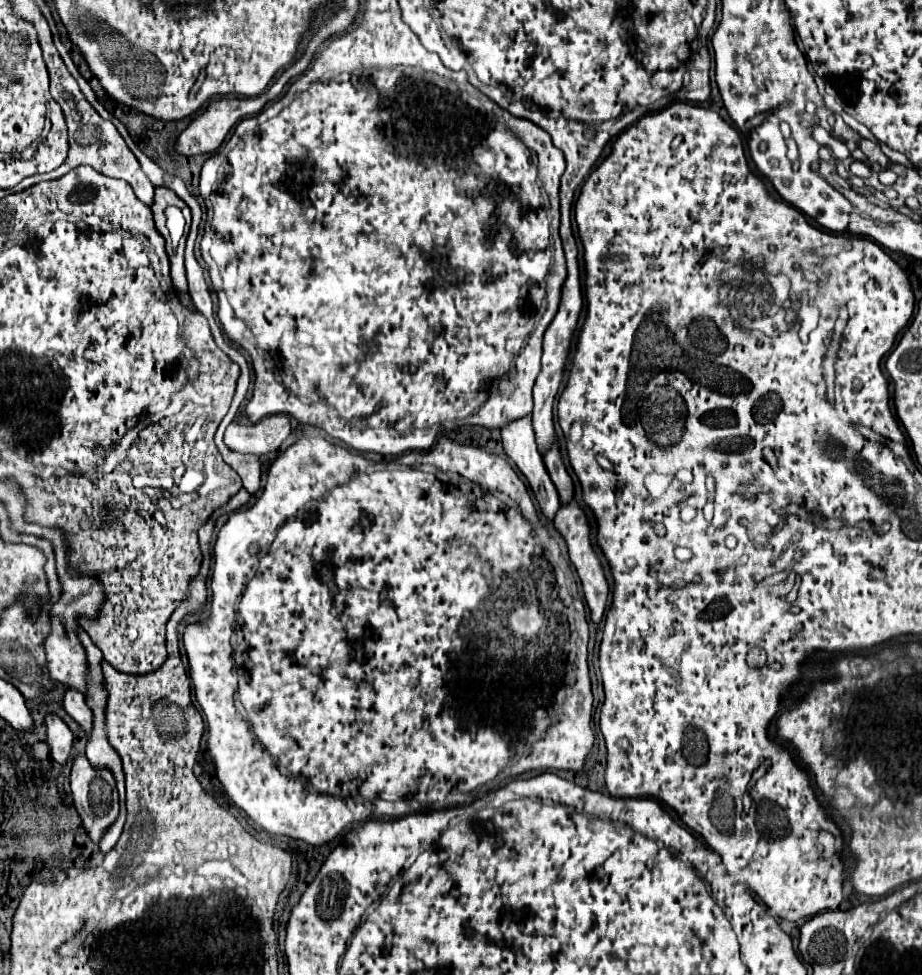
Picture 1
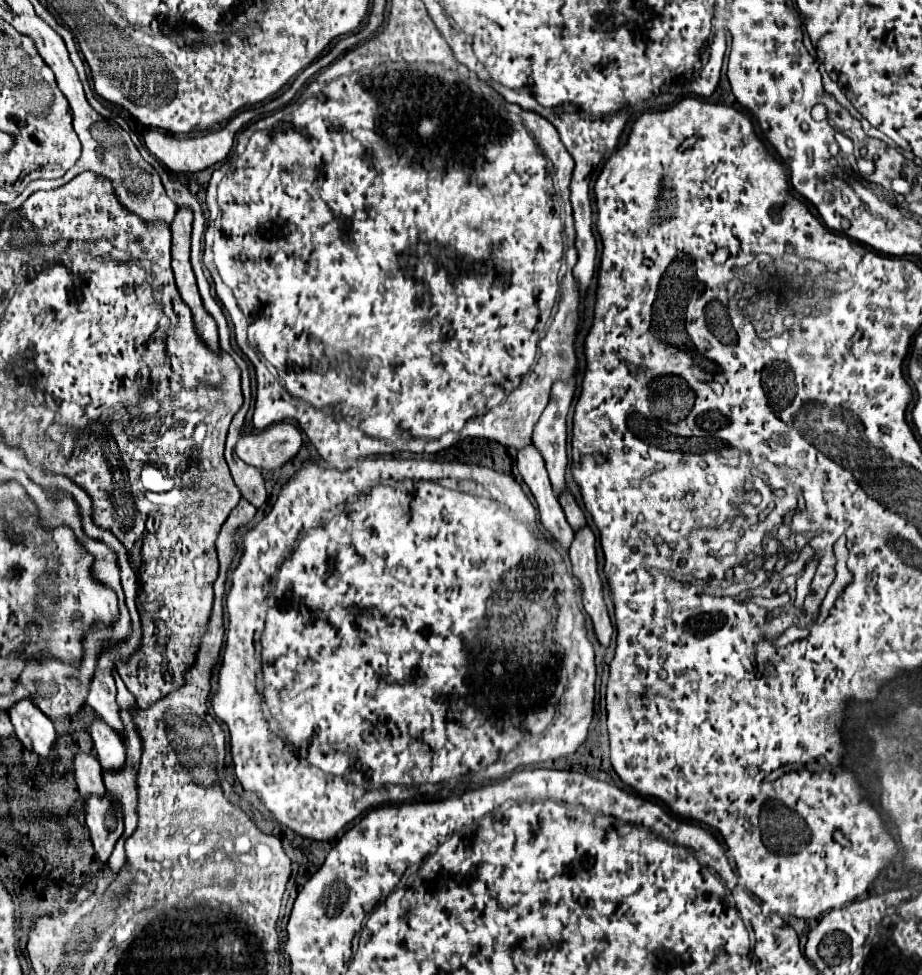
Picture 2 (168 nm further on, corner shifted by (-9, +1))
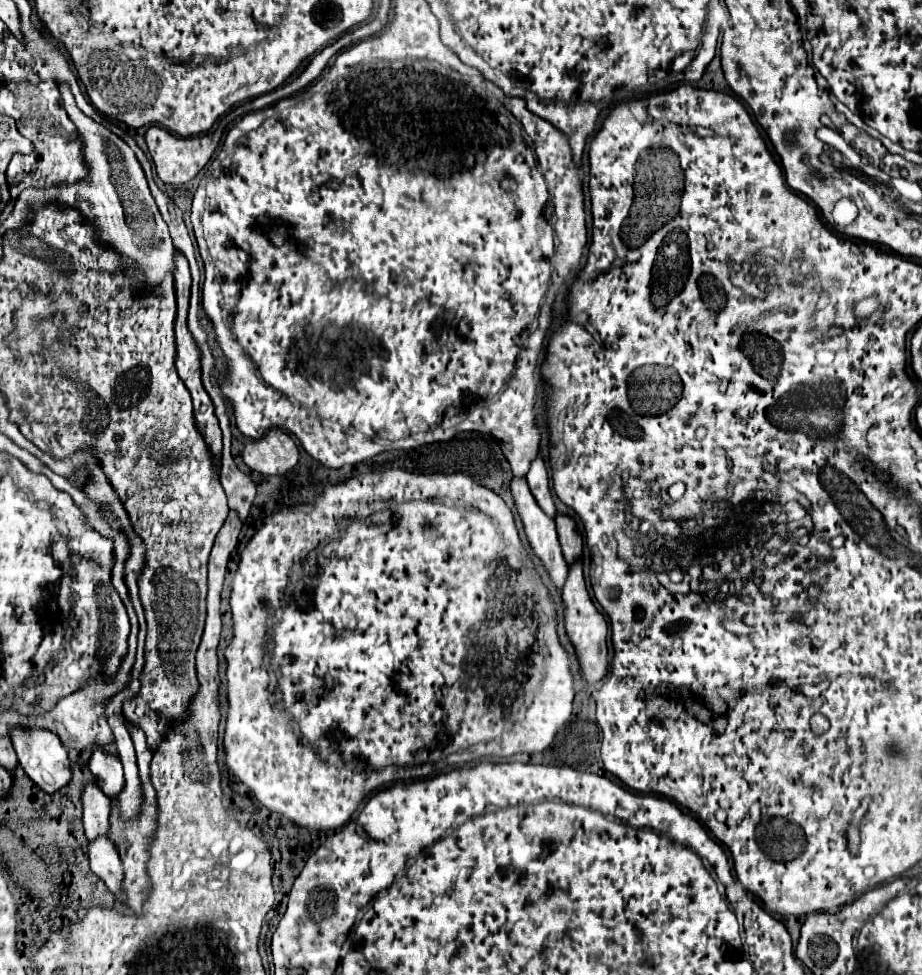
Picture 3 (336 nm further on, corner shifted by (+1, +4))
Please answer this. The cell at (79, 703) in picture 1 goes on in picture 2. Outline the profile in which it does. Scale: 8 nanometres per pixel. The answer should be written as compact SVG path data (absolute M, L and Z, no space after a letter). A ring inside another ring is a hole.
M94 718L90 724L90 736L98 752L98 762L104 770L118 770L124 764L124 744L114 728L110 728L102 718Z

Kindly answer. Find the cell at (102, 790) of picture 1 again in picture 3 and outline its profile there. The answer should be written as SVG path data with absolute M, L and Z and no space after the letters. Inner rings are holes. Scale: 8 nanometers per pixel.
M96 839L90 843L88 847L88 855L90 855L90 869L92 873L104 881L106 889L114 895L114 899L118 899L122 905L126 905L124 901L124 869L122 869L122 861L118 857L116 847L112 845L112 841L106 839Z

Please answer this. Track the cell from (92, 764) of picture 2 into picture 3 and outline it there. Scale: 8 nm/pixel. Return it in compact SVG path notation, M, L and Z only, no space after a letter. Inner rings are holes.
M88 783L84 787L84 829L86 829L86 837L90 841L98 839L98 837L108 837L110 833L110 799L100 791L100 787L96 787L94 783Z

